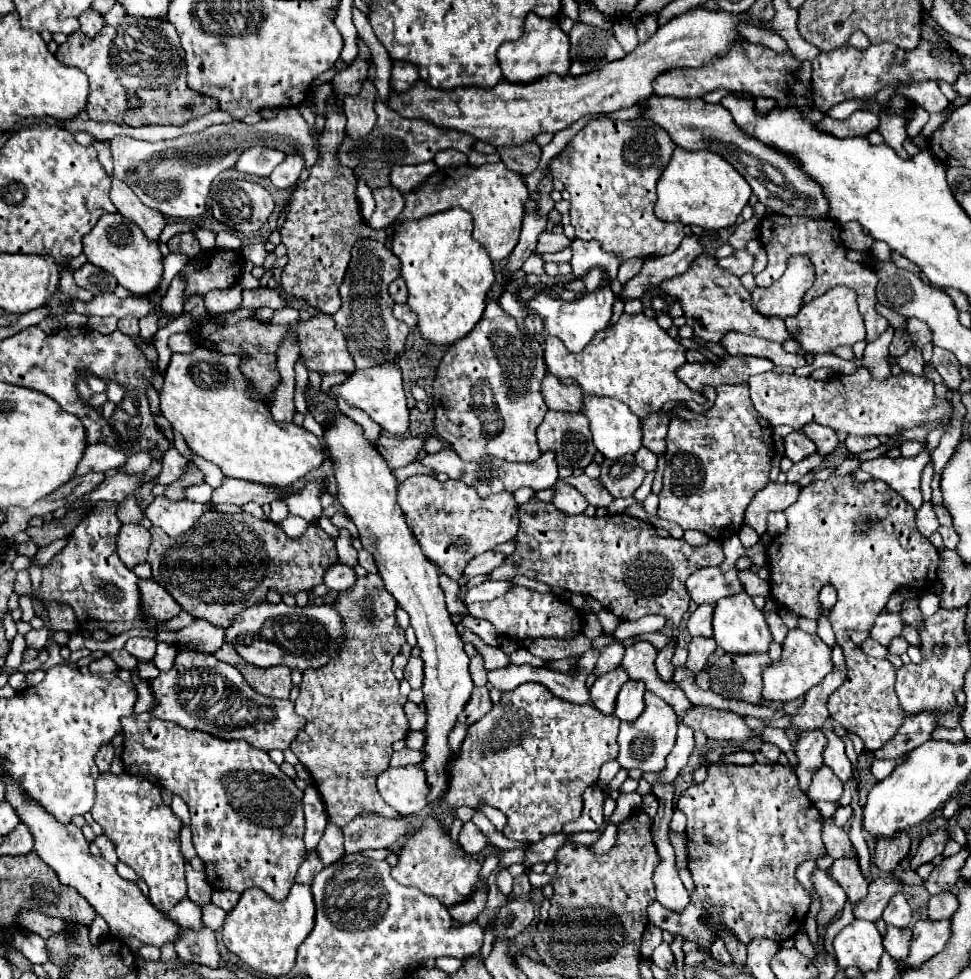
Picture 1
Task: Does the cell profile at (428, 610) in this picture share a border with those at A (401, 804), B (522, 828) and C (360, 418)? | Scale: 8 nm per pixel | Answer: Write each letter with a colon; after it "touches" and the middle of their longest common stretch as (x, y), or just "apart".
A: touches (426, 782)
B: touches (448, 775)
C: touches (359, 427)

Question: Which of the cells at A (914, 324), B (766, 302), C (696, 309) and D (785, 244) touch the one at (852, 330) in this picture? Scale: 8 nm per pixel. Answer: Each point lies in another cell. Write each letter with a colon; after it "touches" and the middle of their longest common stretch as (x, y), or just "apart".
A: apart
B: touches (794, 315)
C: touches (787, 329)
D: touches (856, 300)

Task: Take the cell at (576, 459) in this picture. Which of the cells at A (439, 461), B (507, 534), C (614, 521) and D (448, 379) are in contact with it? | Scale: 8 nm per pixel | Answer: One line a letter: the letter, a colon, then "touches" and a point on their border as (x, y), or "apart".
A: touches (554, 456)
B: apart
C: apart
D: touches (536, 432)

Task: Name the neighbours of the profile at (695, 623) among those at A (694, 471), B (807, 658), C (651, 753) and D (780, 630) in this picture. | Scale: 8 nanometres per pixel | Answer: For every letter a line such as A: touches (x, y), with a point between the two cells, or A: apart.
A: apart
B: apart
C: apart
D: apart

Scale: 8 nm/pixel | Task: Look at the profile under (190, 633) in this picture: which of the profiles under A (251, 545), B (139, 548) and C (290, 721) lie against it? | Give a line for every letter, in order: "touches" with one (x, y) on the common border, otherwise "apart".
A: touches (209, 623)
B: apart
C: touches (204, 652)

